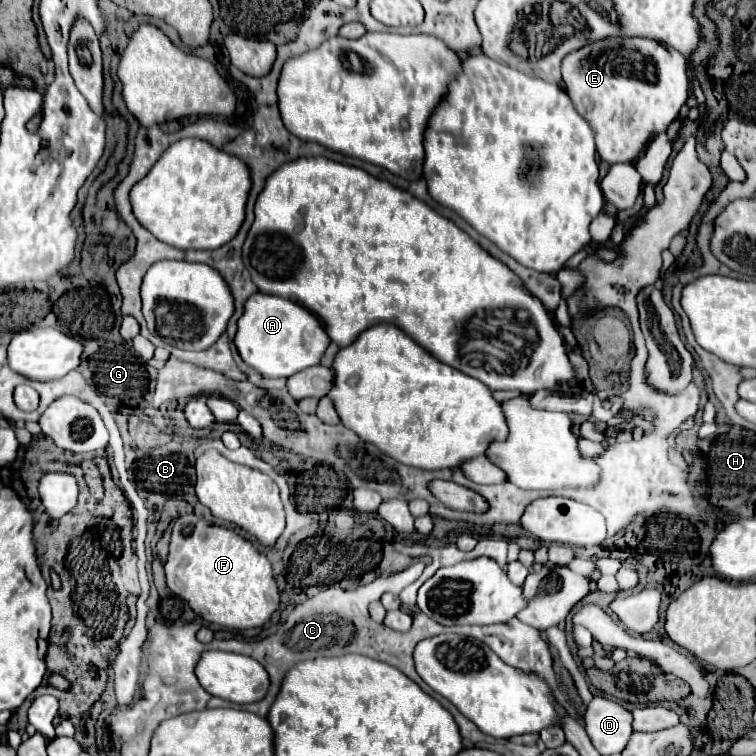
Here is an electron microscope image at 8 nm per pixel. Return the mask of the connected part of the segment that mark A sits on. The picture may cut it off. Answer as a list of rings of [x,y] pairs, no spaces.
[[[255,292],[243,306],[233,342],[243,362],[265,378],[289,378],[309,366],[317,366],[331,340],[319,320],[303,306],[285,298]]]

